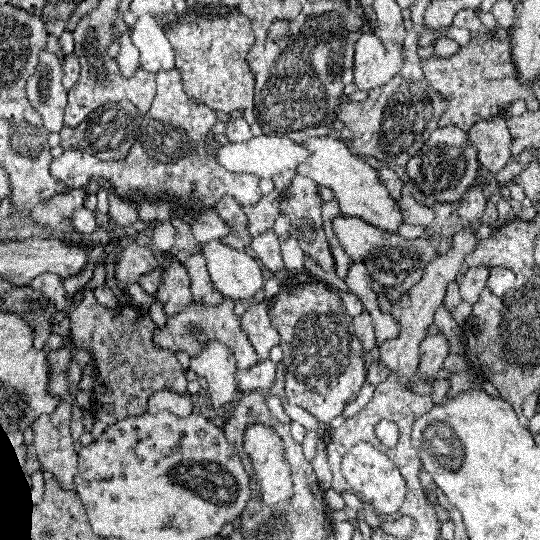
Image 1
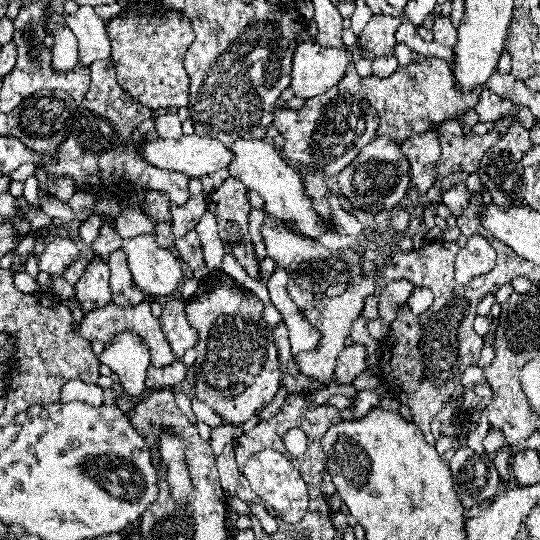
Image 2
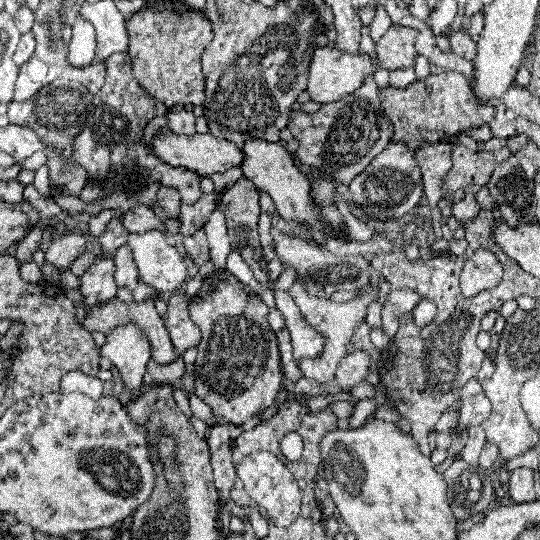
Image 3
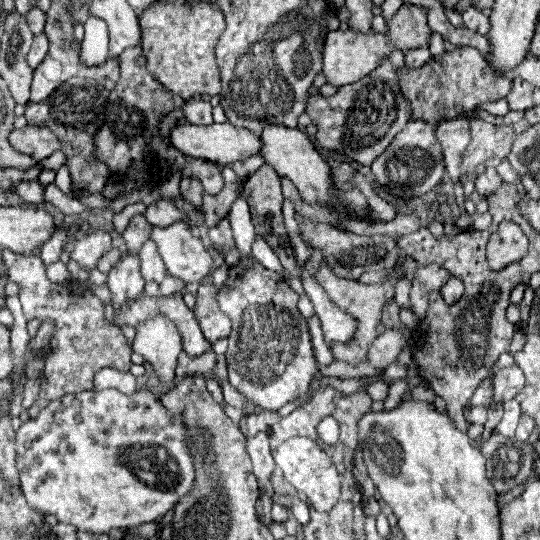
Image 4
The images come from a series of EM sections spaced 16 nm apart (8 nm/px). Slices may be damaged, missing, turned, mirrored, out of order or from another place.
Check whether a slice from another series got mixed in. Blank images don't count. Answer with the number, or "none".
none

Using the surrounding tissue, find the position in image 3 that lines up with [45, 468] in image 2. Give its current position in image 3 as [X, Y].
[40, 458]

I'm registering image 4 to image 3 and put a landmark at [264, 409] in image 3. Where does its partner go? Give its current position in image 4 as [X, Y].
[298, 395]

